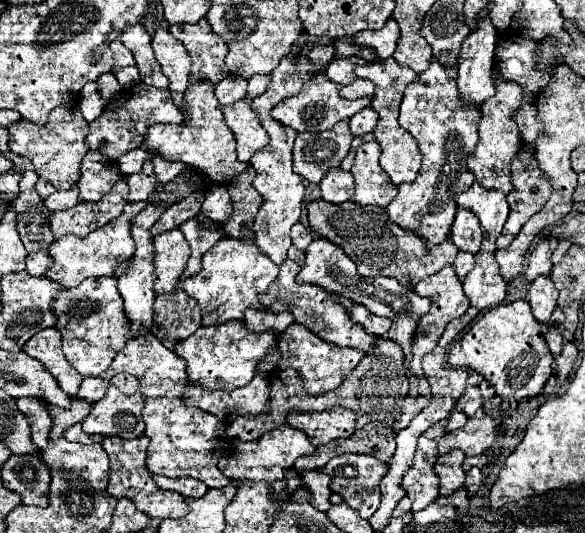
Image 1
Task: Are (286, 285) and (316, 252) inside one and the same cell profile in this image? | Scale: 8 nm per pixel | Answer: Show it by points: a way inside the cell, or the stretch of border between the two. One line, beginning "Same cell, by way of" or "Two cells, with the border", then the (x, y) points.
Two cells, with the border (301, 266), (301, 270), (296, 276), (296, 280), (300, 284), (318, 285), (330, 294)

